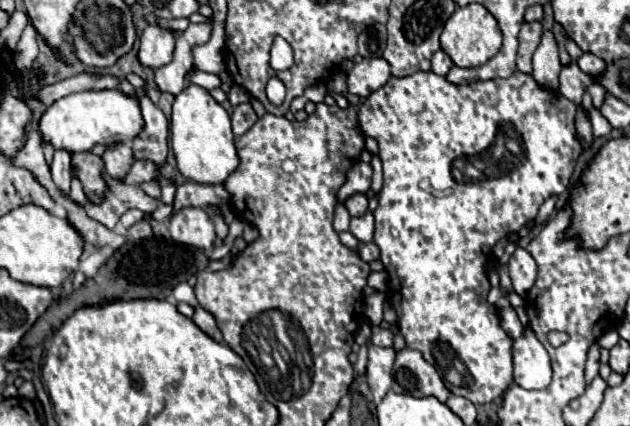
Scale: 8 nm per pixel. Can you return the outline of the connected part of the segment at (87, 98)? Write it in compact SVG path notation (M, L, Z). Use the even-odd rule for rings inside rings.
M84 91L84 93L72 93L68 97L62 97L54 101L40 117L38 131L42 135L42 147L52 145L54 149L66 149L70 153L78 151L90 151L96 143L130 143L142 129L142 113L138 99L126 97L122 91Z

